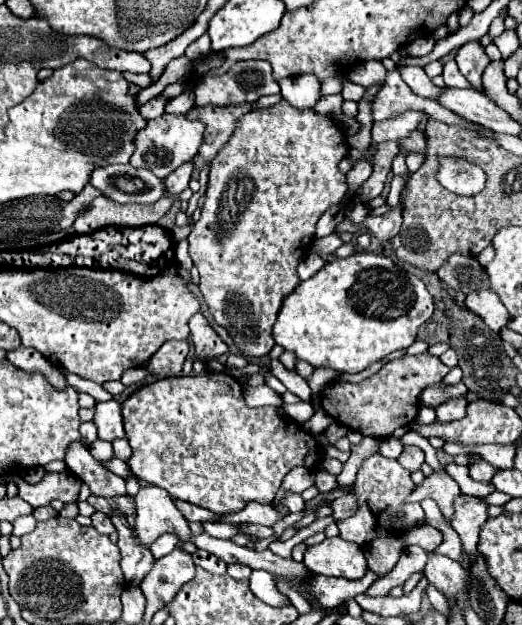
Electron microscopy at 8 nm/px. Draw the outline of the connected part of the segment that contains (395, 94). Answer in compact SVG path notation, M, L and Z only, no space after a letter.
M390 70L388 72L388 84L384 84L384 88L376 94L376 100L372 102L374 120L398 118L400 114L404 114L410 108L424 112L428 118L436 118L440 122L454 124L454 126L460 126L460 128L472 128L474 126L466 118L446 110L440 102L426 100L426 98L420 98L420 96L412 94L410 86L402 80L400 72L398 70Z

